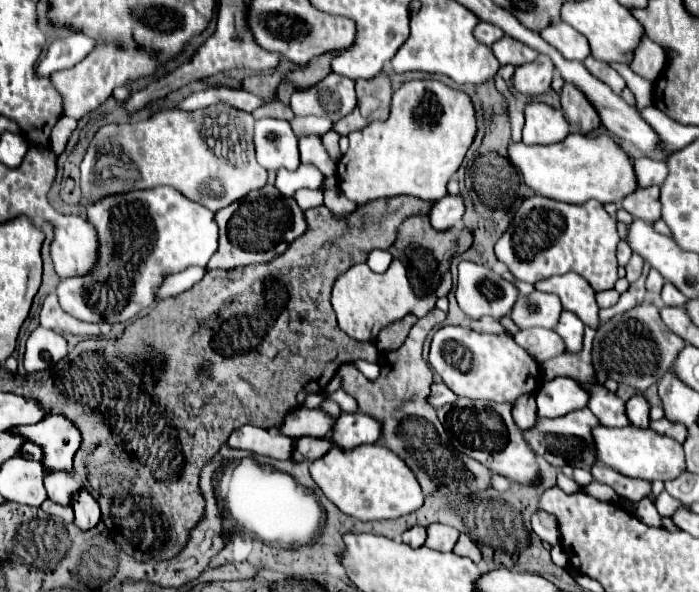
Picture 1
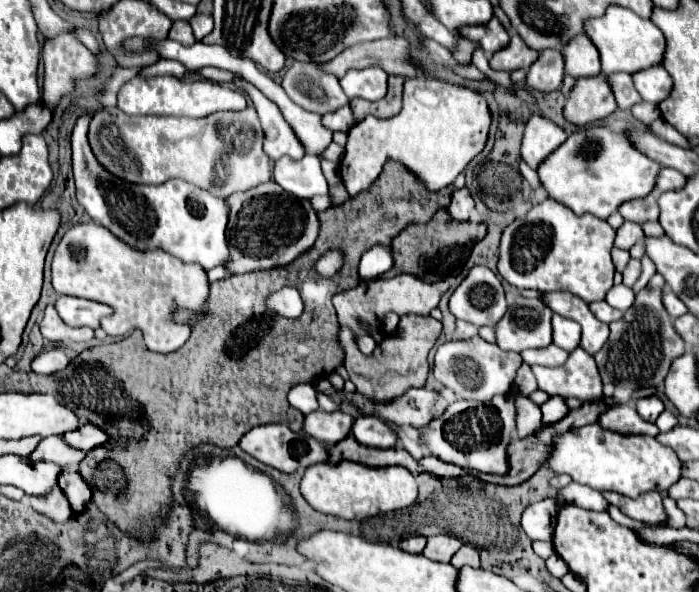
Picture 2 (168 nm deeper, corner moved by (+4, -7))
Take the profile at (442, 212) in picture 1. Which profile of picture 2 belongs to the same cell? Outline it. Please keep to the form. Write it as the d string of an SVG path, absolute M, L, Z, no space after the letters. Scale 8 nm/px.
M461 188L461 190L453 192L453 200L451 200L447 210L453 216L453 220L469 220L473 208L475 208L475 202L473 202L469 190Z

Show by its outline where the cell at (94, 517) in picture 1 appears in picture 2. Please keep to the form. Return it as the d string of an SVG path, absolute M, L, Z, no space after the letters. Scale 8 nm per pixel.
M61 472L61 476L57 478L61 490L67 494L69 504L75 512L83 512L85 504L91 500L91 486L83 480L83 476L79 472Z

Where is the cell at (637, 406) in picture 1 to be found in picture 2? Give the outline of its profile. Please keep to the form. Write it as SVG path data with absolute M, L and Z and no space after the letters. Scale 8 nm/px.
M647 396L647 398L641 398L637 400L637 412L641 414L643 420L649 420L649 422L655 422L657 416L665 410L665 404L661 398L657 396Z

